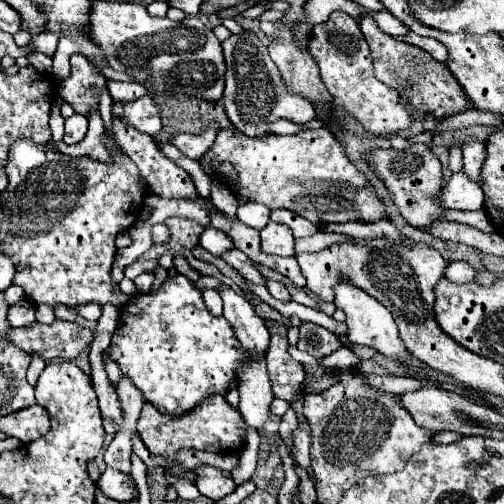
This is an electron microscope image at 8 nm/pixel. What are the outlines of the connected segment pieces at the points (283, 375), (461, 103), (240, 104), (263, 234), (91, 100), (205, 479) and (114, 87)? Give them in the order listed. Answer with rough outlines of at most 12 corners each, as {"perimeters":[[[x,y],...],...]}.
{"perimeters":[[[274,323],[268,377],[274,397],[292,401],[304,381],[286,351],[286,325]],[[358,23],[376,77],[434,119],[472,109],[444,63]],[[252,31],[222,43],[222,103],[248,137],[276,119],[308,123],[314,107],[288,93]],[[268,223],[260,231],[260,249],[292,257],[294,237],[288,227]],[[72,55],[72,79],[60,95],[76,113],[98,111],[104,75],[82,55]],[[202,465],[196,487],[212,501],[236,489],[228,471]],[[108,81],[112,99],[132,101],[146,93],[140,83]]]}

